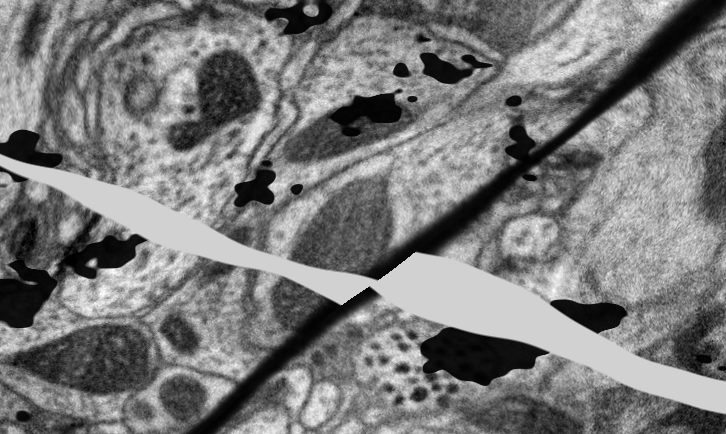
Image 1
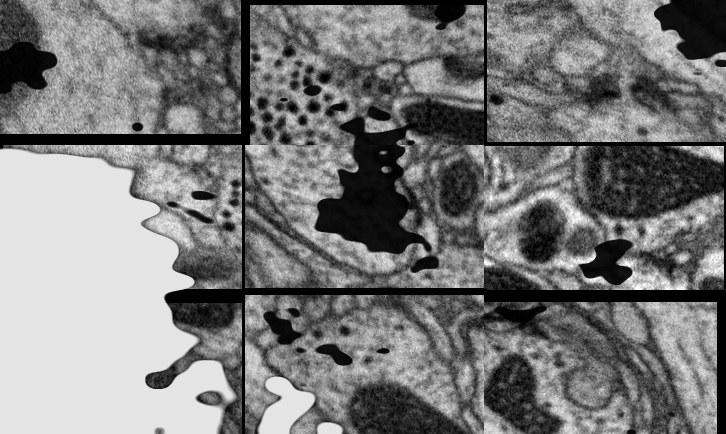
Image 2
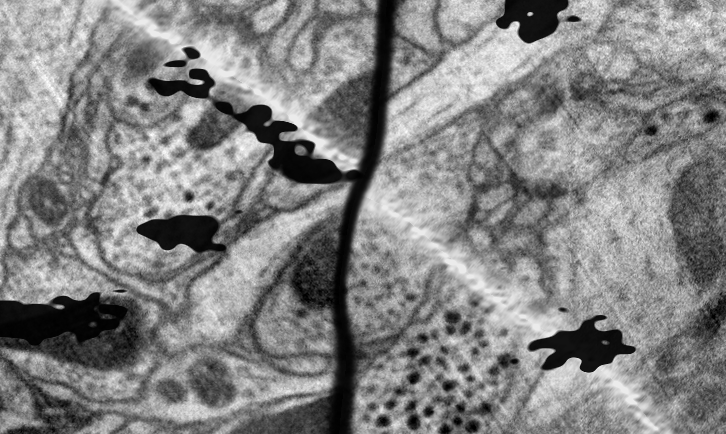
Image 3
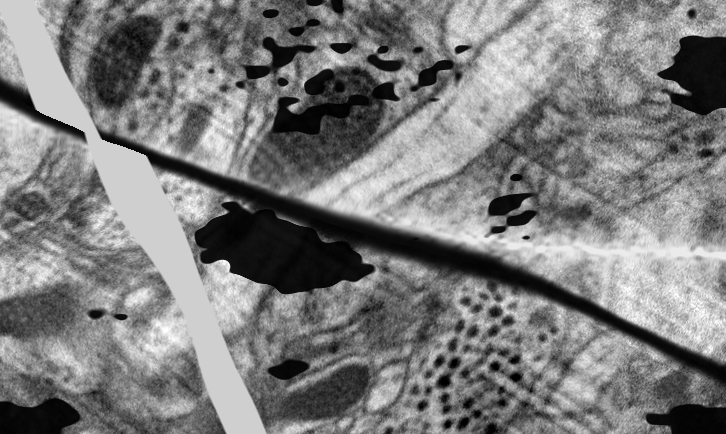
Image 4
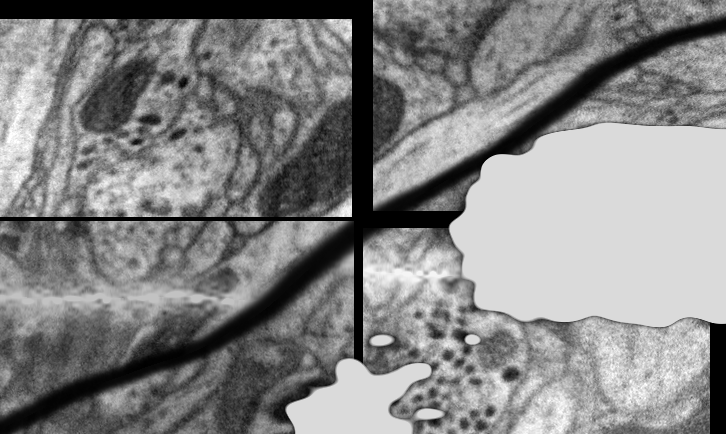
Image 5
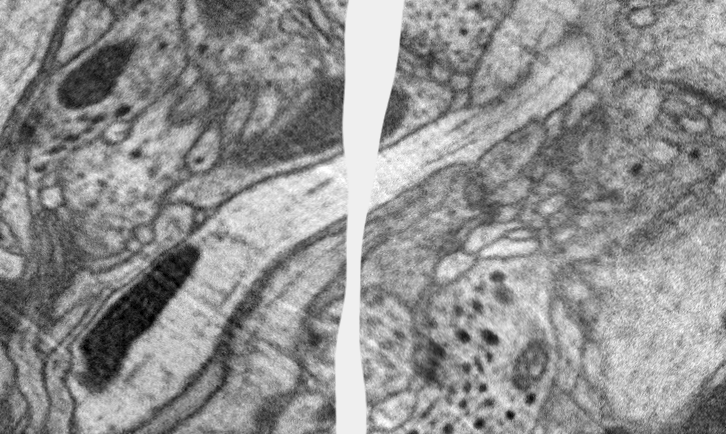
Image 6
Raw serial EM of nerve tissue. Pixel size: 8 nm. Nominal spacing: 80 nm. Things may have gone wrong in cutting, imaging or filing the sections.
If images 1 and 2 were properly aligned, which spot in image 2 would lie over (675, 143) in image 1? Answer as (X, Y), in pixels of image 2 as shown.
(68, 15)

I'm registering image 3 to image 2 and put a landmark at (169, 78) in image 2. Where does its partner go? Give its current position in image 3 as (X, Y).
(534, 226)

